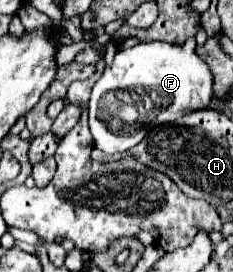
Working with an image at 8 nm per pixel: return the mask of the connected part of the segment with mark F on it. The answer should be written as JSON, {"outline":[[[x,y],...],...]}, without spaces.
{"outline":[[[195,37],[183,46],[169,42],[139,42],[119,50],[89,100],[89,128],[94,146],[106,154],[124,153],[137,146],[149,128],[175,122],[189,112],[205,110],[213,100],[213,72],[197,56]]]}

